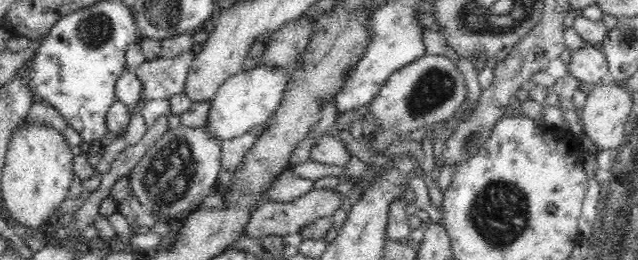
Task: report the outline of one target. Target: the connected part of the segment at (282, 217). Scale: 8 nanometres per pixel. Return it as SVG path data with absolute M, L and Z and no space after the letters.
M313 187L308 193L291 202L277 202L266 200L260 205L250 217L244 234L252 238L262 238L268 235L286 236L288 234L300 233L314 220L334 216L335 211L342 207L343 196L332 189L318 189Z

